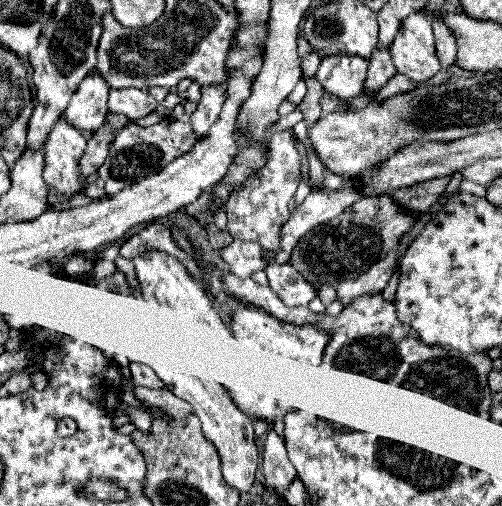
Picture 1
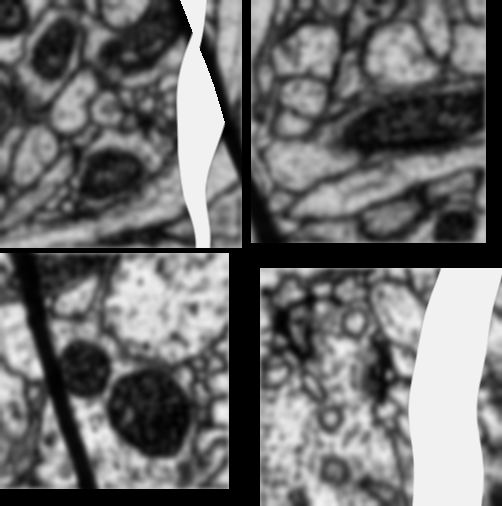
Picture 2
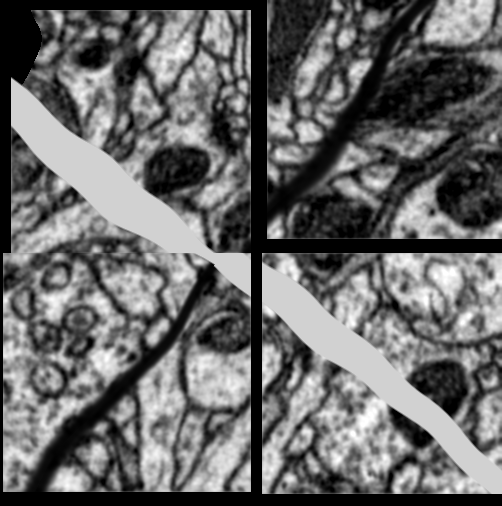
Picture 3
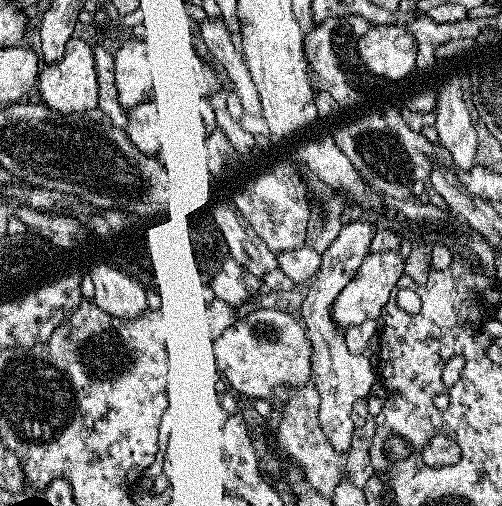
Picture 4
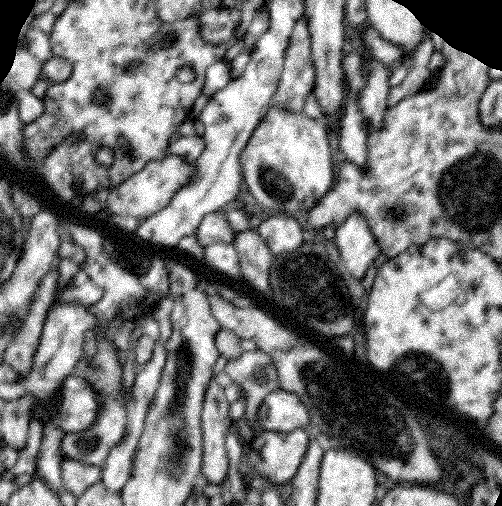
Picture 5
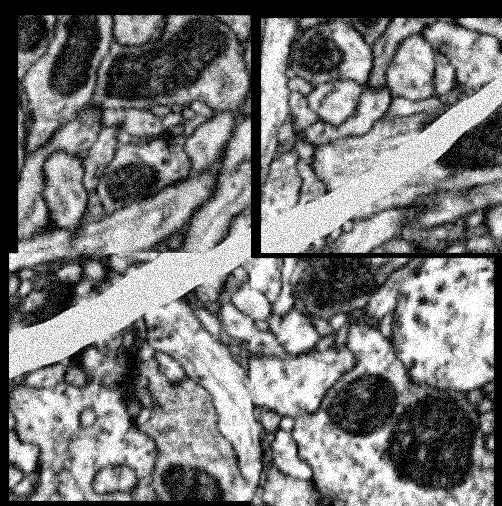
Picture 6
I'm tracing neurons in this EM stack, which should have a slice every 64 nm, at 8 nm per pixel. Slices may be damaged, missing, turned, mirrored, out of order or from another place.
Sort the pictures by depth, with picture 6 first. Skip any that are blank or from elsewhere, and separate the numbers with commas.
6, 1, 2, 4, 5, 3

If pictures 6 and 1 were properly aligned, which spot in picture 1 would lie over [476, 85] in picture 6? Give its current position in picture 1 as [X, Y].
[474, 68]

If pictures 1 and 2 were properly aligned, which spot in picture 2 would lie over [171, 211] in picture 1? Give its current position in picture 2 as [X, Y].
[157, 231]

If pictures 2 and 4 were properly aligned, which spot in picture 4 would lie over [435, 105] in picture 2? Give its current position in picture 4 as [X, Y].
[49, 131]

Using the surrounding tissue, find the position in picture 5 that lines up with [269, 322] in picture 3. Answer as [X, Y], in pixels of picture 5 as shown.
[296, 213]

